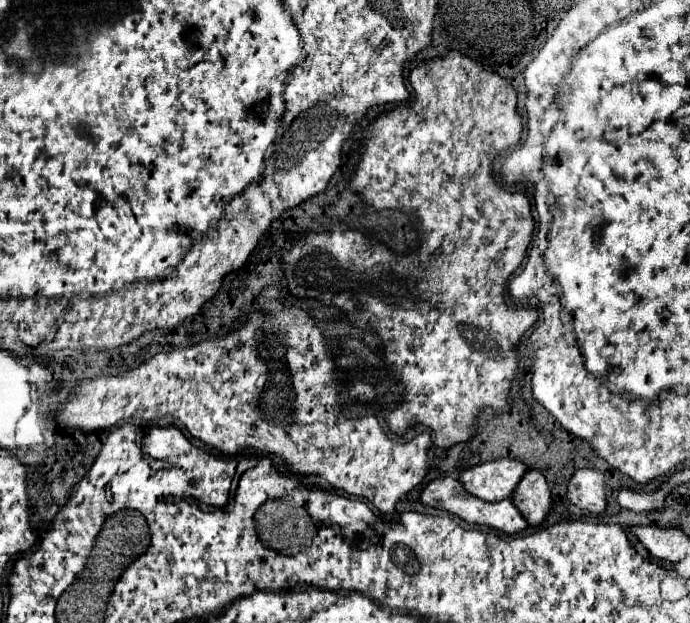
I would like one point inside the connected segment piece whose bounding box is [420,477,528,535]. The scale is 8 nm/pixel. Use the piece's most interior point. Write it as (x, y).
(446, 493)

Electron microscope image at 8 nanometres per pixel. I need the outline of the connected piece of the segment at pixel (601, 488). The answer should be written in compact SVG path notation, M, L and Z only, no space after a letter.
M578 469L570 483L566 497L580 509L602 513L606 509L606 481L598 469Z

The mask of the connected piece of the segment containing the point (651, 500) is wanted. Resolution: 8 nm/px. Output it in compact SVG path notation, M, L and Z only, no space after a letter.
M626 487L616 491L616 501L624 509L630 509L630 511L636 511L636 513L662 509L664 499L666 499L666 489L664 487L660 487L656 491L650 491L650 493L638 493L638 491L632 491L632 489L626 489Z

